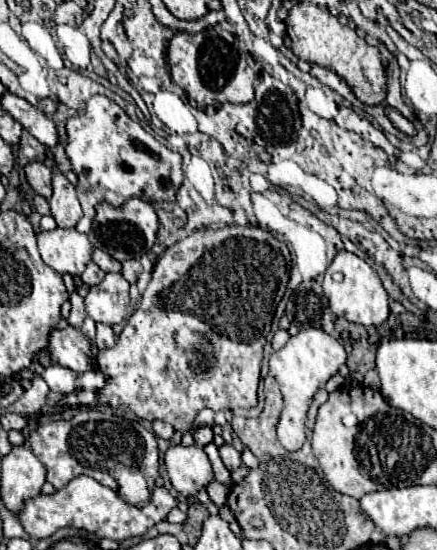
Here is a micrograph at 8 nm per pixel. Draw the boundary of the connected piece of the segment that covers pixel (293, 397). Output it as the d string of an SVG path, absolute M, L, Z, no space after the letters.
M314 327L302 329L298 335L290 337L288 343L270 357L270 375L278 381L282 399L284 399L276 433L278 433L278 441L288 451L296 451L302 447L306 411L312 405L312 397L334 373L338 373L342 363L346 363L344 347L328 333L324 333L322 329L314 329Z

